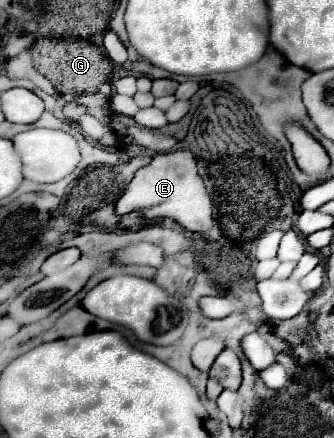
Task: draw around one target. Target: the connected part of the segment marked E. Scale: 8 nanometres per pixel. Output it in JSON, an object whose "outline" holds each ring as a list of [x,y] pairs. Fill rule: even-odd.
{"outline":[[[171,151],[171,153],[157,153],[149,165],[141,167],[133,181],[125,187],[125,193],[115,205],[119,215],[141,211],[147,219],[163,219],[171,217],[179,225],[189,231],[207,233],[213,225],[213,199],[205,187],[203,177],[197,169],[197,159],[191,151]]]}

